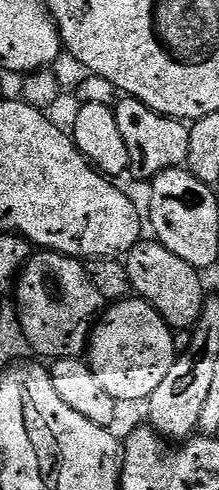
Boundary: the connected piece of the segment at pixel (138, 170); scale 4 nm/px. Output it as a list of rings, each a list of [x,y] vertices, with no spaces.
[[[120,98],[114,104],[118,130],[122,133],[122,142],[126,142],[128,172],[136,180],[151,182],[158,174],[171,168],[187,165],[190,154],[190,128],[185,121],[150,110],[140,100]]]

